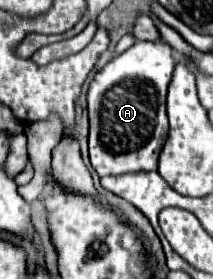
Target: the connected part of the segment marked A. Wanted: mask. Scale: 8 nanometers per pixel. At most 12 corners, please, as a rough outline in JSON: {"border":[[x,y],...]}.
{"border":[[135,42],[87,90],[99,176],[157,170],[165,42]]}

